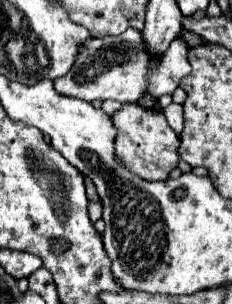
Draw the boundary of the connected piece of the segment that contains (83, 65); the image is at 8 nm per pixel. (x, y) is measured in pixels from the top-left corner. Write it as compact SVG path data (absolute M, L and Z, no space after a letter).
M126 30L120 36L92 38L88 40L78 54L74 68L54 82L54 90L62 96L80 98L80 100L118 100L118 102L136 102L144 92L150 92L154 98L162 94L172 94L178 88L178 80L190 74L190 64L186 60L188 44L184 40L174 40L164 52L158 64L152 66L148 52L142 44L142 34L138 30Z

